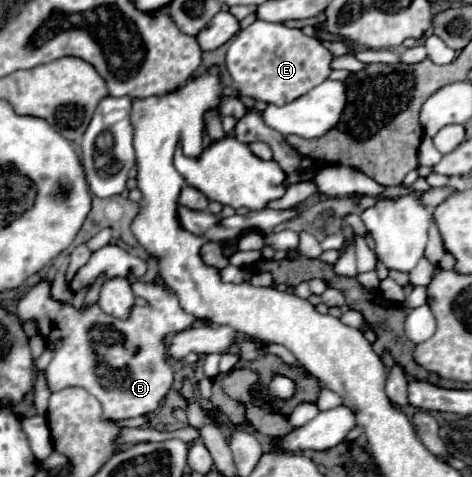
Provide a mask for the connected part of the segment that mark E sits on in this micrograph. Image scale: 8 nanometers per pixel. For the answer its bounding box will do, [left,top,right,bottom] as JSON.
[225,21,333,105]

